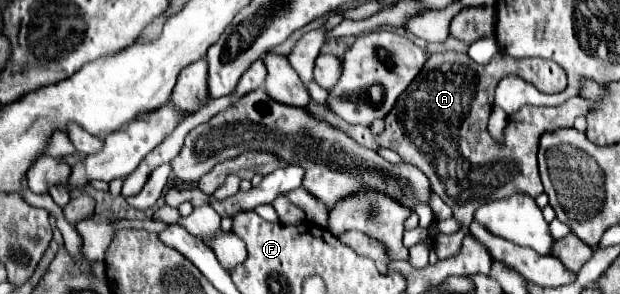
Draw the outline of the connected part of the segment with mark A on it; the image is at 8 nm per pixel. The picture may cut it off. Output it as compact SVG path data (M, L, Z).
M441 52L431 54L419 76L395 102L393 110L385 118L385 130L373 136L369 128L359 124L347 124L327 104L309 102L311 112L323 112L323 120L339 126L351 134L361 146L377 150L379 146L395 150L405 162L417 166L431 180L433 192L453 210L453 216L461 222L461 230L467 234L471 214L491 202L509 198L513 194L529 194L537 198L543 194L543 184L537 172L537 146L543 132L555 131L559 126L573 126L577 116L585 116L593 106L585 98L569 98L559 106L525 106L517 114L509 116L505 128L505 144L499 148L487 132L487 120L493 104L493 90L497 82L509 74L515 74L531 82L543 92L561 92L567 86L565 70L545 58L515 60L497 52L489 64L477 64L469 54Z

